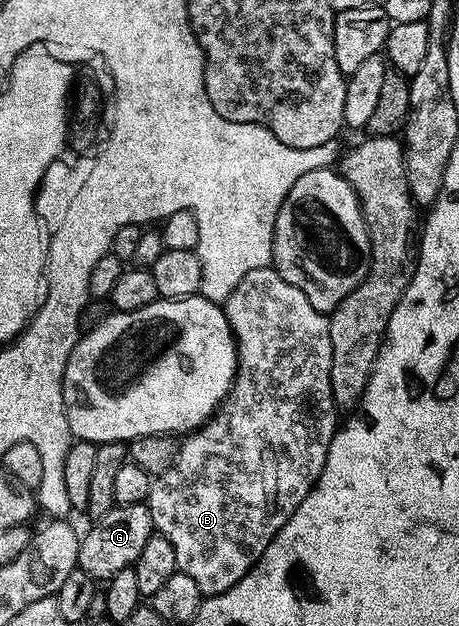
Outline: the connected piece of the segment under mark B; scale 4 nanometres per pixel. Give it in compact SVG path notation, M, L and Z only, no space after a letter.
M271 266L249 270L249 274L245 274L245 278L241 278L241 282L237 282L237 286L229 294L225 301L225 311L231 333L235 336L235 354L238 360L235 367L235 380L232 381L227 396L211 417L180 443L175 465L165 474L152 479L151 492L145 501L151 515L152 529L158 535L169 538L169 546L173 546L173 558L177 571L181 574L189 574L189 578L193 578L197 590L204 597L219 596L225 590L229 590L255 565L256 560L269 546L269 542L282 530L285 522L297 510L299 503L310 494L315 479L319 477L325 466L327 448L331 444L331 438L335 435L337 427L337 419L335 420L337 405L331 397L333 342L329 338L330 319L324 313L318 312L309 302L309 298L305 298L305 294L297 290L297 286L285 282L285 278L281 278Z

